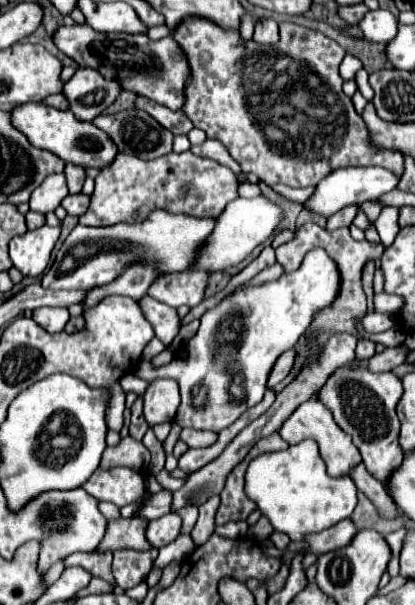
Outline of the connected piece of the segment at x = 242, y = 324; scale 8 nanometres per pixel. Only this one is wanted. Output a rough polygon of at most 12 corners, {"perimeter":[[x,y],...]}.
{"perimeter":[[323,249],[207,309],[169,365],[179,423],[217,433],[263,399],[277,357],[341,273]]}

